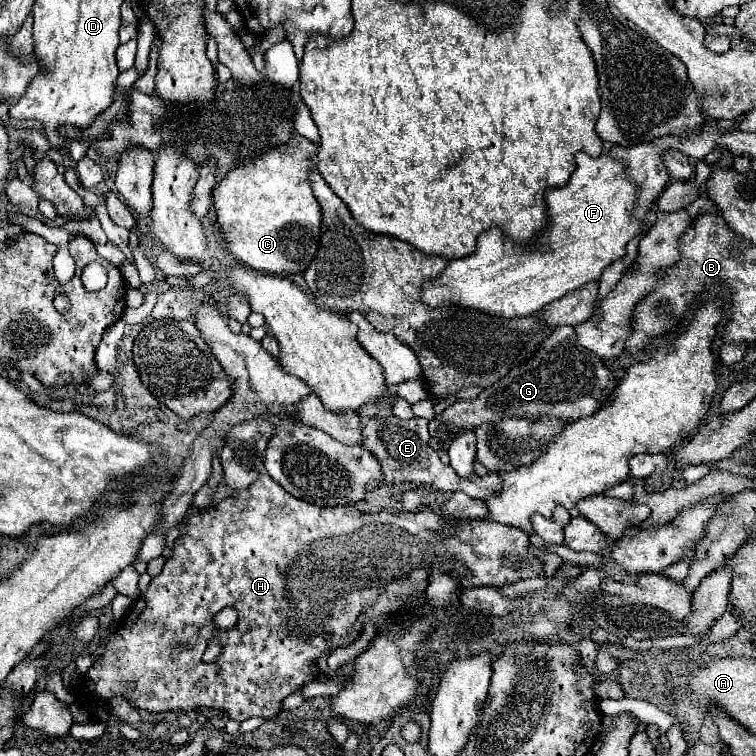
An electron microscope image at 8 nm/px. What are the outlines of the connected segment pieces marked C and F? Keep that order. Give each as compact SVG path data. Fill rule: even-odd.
M294 134L290 136L290 144L284 144L282 148L270 148L270 152L262 152L262 156L254 156L254 160L246 160L246 164L238 164L234 172L228 172L218 182L218 186L212 190L216 224L222 232L220 244L232 258L266 274L304 272L304 268L310 264L310 260L318 250L320 222L322 222L320 204L314 198L308 182L312 156L316 156L316 146L304 136Z
M576 154L576 170L574 170L572 178L568 180L568 184L562 186L562 188L550 188L550 190L546 190L546 194L544 194L548 222L546 222L546 228L540 232L540 236L538 236L536 240L526 242L526 244L522 244L522 242L512 242L512 240L508 240L508 236L504 236L504 232L502 232L500 228L496 228L496 226L490 228L490 230L486 230L486 232L482 232L482 234L478 236L478 240L476 240L476 250L474 250L470 256L460 258L460 260L450 260L448 266L446 266L446 270L444 270L438 278L426 282L424 290L420 292L422 304L426 304L428 308L438 308L438 306L474 308L474 310L486 312L486 314L490 314L490 316L502 316L502 318L532 316L532 314L540 312L546 304L550 304L550 302L562 298L566 292L578 290L578 288L582 288L582 286L584 286L586 282L590 282L590 280L598 280L600 274L602 274L602 270L604 270L606 266L610 266L614 260L620 260L620 258L626 254L626 244L642 230L642 224L640 224L636 218L632 218L632 210L634 210L634 206L636 206L636 190L638 190L638 186L634 186L634 184L630 182L630 178L628 178L628 174L626 174L626 168L624 168L618 160L614 160L614 158L610 160L608 154L602 154L602 156L598 156L598 158L590 158L588 154Z

